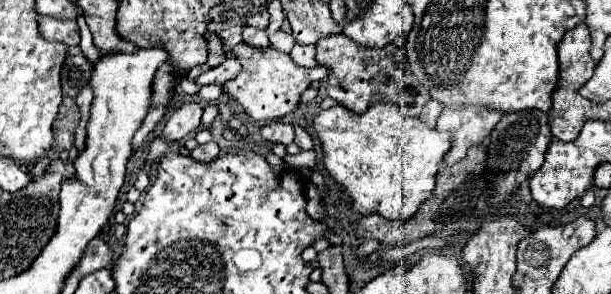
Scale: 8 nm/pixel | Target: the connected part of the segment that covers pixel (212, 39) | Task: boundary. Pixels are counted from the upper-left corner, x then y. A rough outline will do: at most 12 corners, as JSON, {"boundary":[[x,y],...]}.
{"boundary":[[207,33],[209,59],[199,65],[201,73],[219,65],[227,57],[221,37]]}

